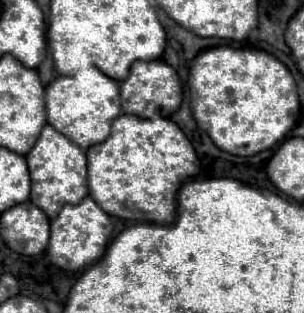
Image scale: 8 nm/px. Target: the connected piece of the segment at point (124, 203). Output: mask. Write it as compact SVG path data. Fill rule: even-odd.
M122 114L112 122L112 134L86 153L87 186L94 202L110 216L152 224L176 220L176 194L182 182L200 170L194 146L170 118L142 120Z

